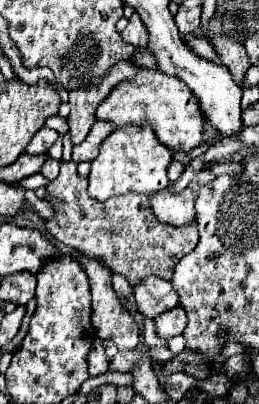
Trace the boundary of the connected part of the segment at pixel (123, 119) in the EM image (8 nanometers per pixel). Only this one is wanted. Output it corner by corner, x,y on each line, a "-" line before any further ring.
141,68
135,80
121,82
111,90
111,94
103,100
103,104
97,108
99,120
109,120
115,126
151,126
159,138
161,144
169,146
171,150
183,150
189,152
191,148
199,146
203,142
205,134
205,116
199,110
199,100
191,92
191,88
175,78
167,76
161,70
145,70

